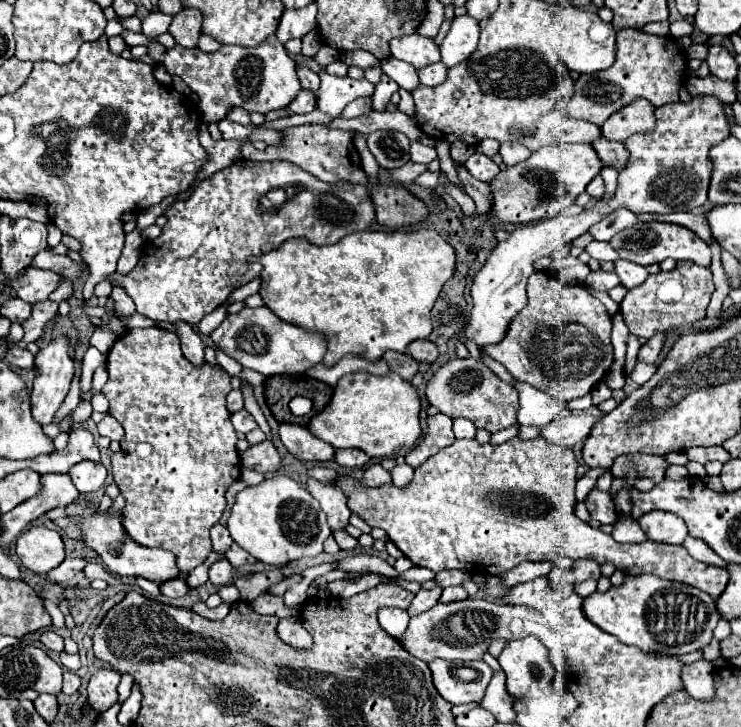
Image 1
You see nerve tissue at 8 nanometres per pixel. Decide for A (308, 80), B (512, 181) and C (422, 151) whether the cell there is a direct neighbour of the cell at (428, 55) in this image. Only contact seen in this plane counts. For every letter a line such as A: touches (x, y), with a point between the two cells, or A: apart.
A: apart
B: apart
C: apart

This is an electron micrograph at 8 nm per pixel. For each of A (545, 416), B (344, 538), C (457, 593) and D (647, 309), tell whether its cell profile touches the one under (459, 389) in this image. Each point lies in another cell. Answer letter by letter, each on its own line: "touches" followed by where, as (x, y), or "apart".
A: touches (518, 402)
B: apart
C: apart
D: apart

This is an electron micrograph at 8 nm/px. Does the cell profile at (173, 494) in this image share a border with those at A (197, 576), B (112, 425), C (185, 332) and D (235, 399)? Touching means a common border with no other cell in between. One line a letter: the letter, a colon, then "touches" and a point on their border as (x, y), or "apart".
A: touches (194, 569)
B: touches (120, 424)
C: touches (184, 353)
D: touches (226, 402)

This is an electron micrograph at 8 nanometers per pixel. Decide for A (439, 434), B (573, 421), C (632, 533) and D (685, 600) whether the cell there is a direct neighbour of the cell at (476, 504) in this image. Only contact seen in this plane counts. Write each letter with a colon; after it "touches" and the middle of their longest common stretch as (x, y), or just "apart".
A: touches (435, 454)
B: touches (552, 443)
C: touches (626, 542)
D: touches (673, 581)

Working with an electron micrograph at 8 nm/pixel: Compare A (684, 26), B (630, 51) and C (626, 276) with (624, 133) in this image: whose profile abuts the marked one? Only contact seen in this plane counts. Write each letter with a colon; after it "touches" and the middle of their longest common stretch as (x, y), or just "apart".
A: apart
B: touches (629, 104)
C: apart

